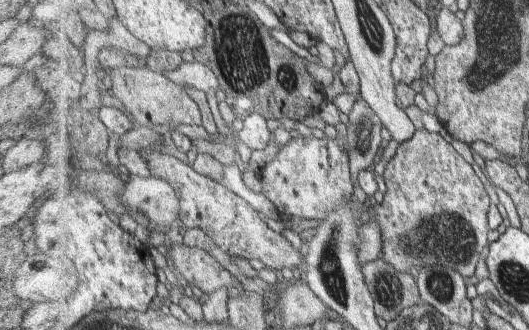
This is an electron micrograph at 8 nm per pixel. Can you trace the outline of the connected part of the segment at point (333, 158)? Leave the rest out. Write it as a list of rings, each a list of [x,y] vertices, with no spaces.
[[[342,137],[339,142],[329,138],[297,138],[283,146],[275,158],[264,166],[259,174],[262,194],[273,204],[282,220],[315,218],[321,221],[335,210],[335,206],[353,196],[345,144]]]

